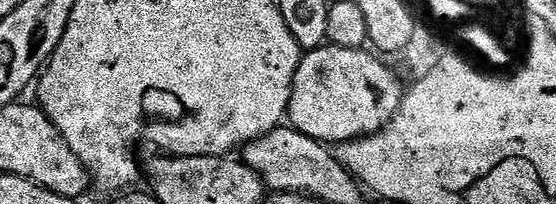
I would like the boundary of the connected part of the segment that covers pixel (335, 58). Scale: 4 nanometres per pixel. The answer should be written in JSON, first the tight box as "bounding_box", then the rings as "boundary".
{"bounding_box":[287,44,405,144],"boundary":[[[324,44],[318,50],[306,51],[299,59],[299,67],[291,89],[291,99],[287,109],[290,125],[305,136],[316,138],[318,142],[324,144],[354,142],[382,130],[385,124],[389,124],[397,108],[403,105],[405,97],[405,86],[399,83],[398,76],[382,61],[386,62],[367,48],[354,50]]]}

